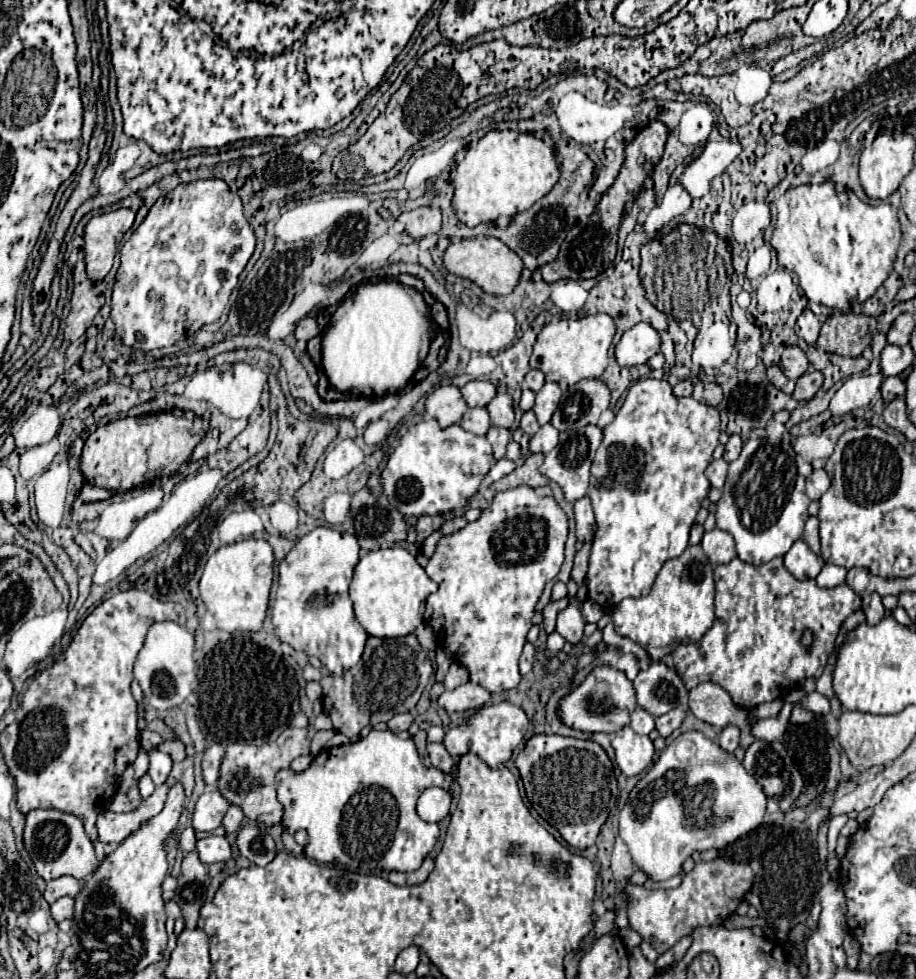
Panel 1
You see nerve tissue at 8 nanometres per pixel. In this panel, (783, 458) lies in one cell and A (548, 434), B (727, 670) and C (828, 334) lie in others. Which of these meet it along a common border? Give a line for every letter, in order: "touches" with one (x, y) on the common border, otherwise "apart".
A: apart
B: touches (759, 564)
C: apart

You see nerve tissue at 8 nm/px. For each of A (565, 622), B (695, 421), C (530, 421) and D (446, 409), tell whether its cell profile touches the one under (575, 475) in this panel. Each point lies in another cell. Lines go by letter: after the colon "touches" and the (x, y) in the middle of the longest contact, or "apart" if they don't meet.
A: apart
B: touches (592, 461)
C: apart
D: apart

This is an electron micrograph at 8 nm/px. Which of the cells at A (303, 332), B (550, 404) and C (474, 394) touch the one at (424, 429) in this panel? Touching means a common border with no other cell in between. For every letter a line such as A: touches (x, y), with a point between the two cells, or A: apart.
A: apart
B: apart
C: apart

